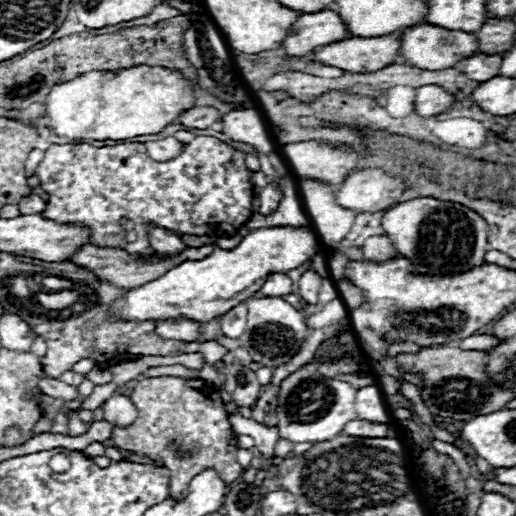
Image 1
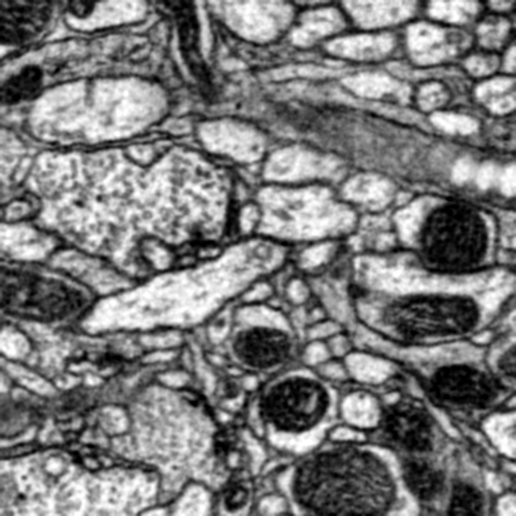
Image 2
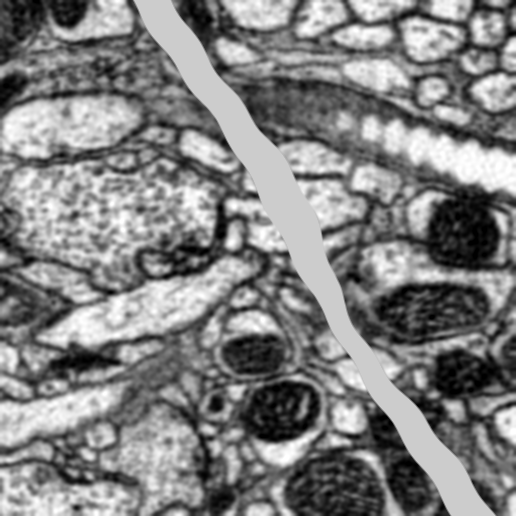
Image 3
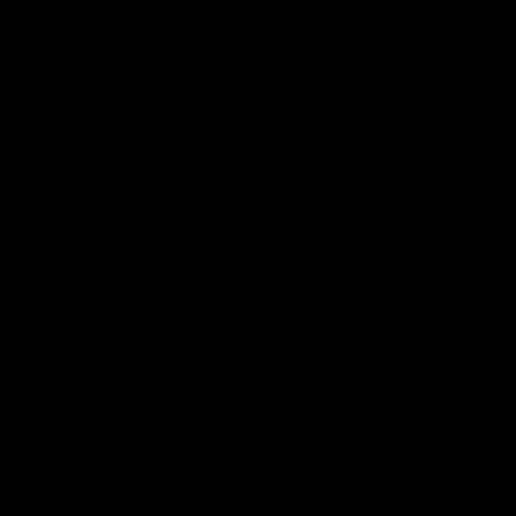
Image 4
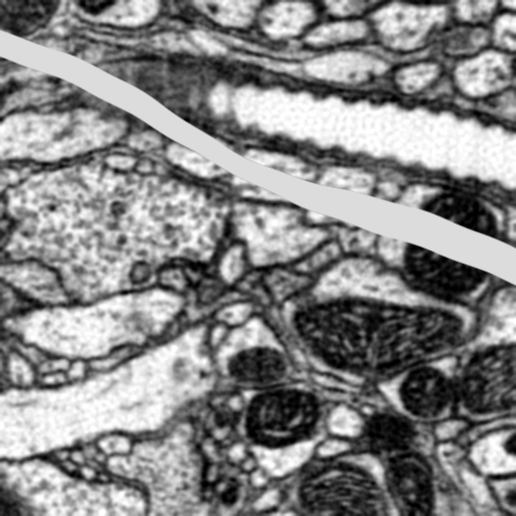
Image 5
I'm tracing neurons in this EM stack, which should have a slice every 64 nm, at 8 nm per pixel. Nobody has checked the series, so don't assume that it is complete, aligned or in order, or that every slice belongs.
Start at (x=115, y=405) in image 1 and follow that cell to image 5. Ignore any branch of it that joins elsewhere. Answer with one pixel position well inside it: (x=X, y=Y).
(x=112, y=445)

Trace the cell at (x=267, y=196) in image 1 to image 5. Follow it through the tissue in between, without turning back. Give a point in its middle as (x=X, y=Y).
(x=233, y=266)

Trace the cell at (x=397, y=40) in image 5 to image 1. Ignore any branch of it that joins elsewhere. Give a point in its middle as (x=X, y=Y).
(x=429, y=47)

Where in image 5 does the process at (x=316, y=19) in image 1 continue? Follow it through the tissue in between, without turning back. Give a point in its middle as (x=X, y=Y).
(x=286, y=18)

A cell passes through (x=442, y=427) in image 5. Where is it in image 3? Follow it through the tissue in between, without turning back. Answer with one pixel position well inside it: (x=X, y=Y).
(x=484, y=406)

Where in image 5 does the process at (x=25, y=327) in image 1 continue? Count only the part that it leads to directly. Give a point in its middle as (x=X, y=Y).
(x=21, y=373)

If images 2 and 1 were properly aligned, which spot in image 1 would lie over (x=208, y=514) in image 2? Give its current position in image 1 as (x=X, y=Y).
(x=216, y=511)

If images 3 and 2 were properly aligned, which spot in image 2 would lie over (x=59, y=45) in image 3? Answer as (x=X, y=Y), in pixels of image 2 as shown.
(x=75, y=35)

